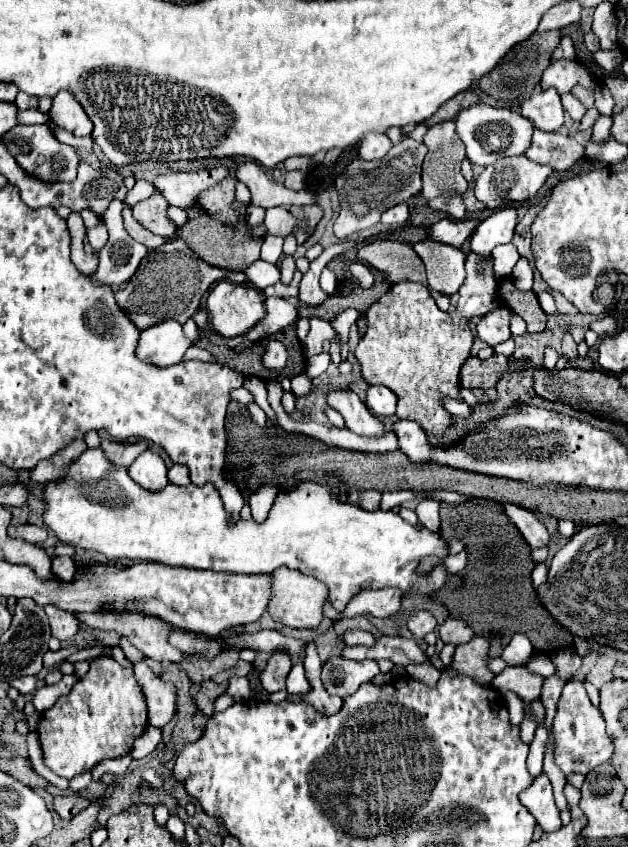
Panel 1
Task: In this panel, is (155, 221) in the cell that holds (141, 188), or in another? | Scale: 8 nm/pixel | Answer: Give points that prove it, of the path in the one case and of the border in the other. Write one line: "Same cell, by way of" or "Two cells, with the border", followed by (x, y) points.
Two cells, with the border (131, 208), (132, 206), (138, 204), (138, 202), (142, 202), (142, 200), (147, 200), (148, 198), (150, 198), (150, 196), (152, 196), (155, 191)

